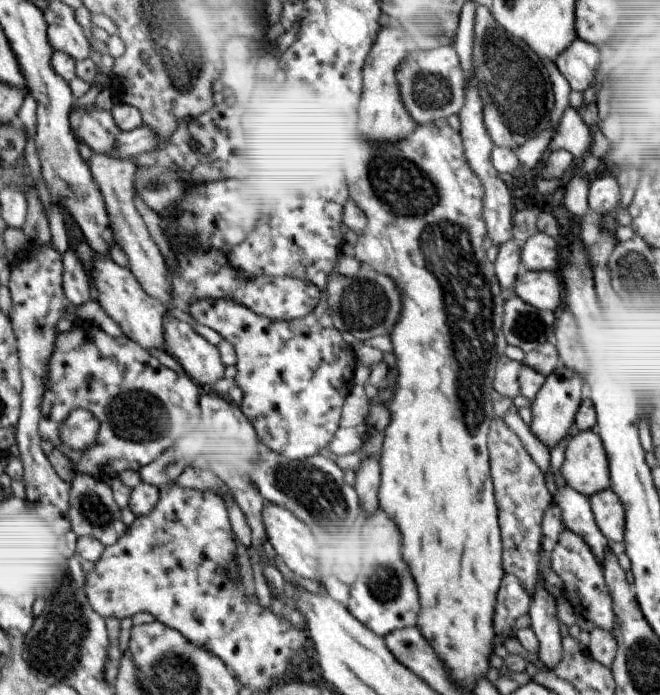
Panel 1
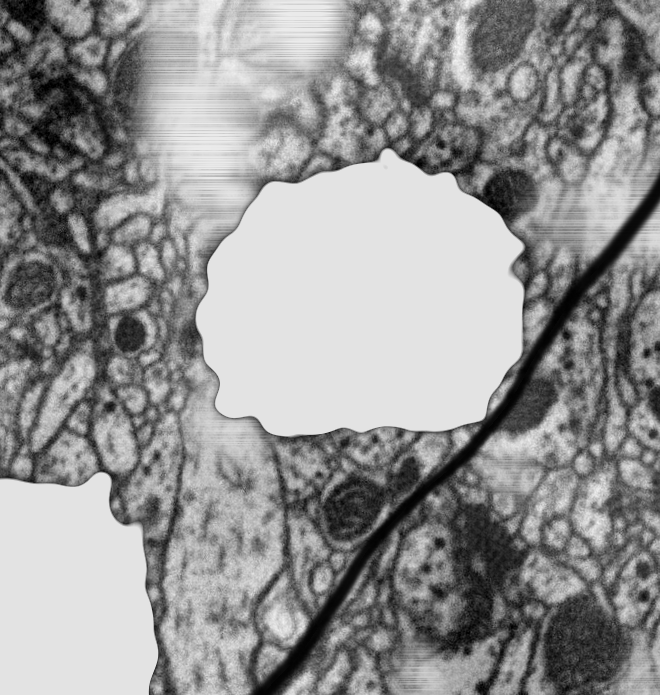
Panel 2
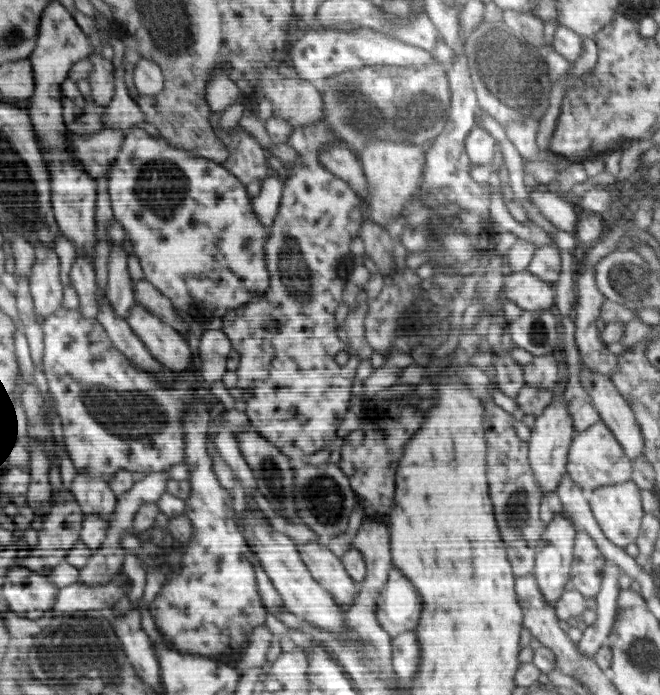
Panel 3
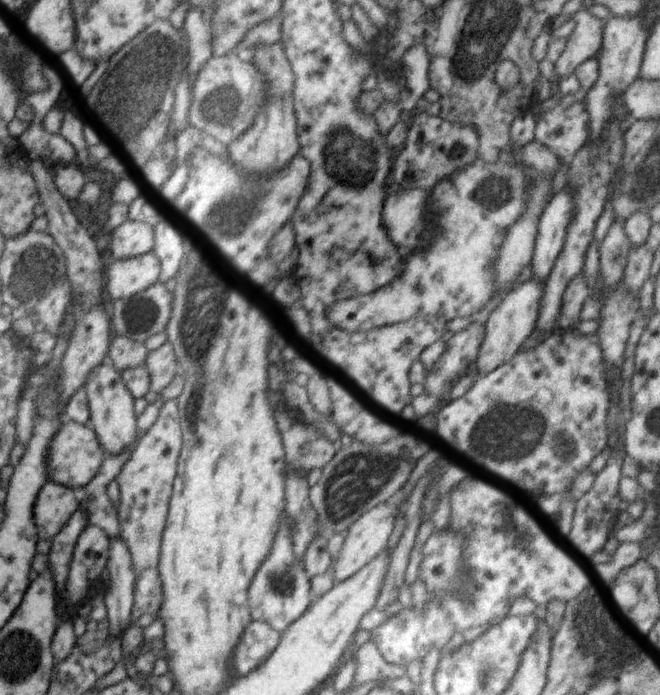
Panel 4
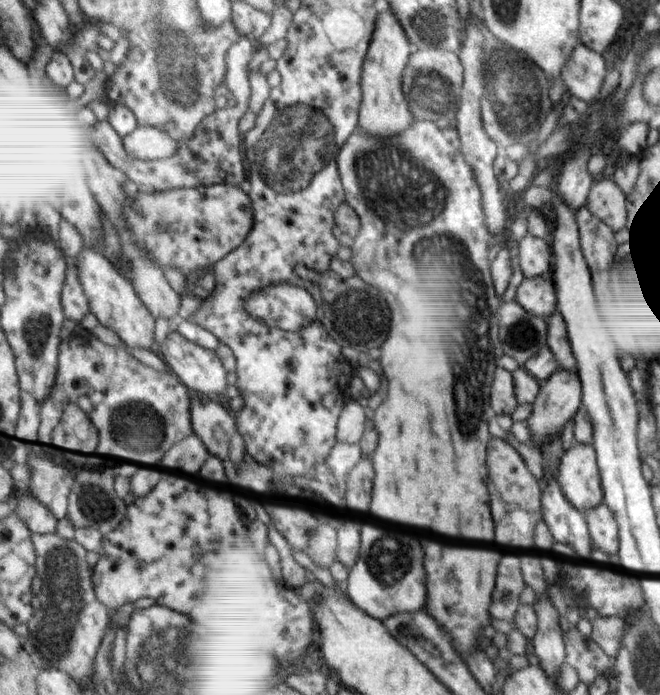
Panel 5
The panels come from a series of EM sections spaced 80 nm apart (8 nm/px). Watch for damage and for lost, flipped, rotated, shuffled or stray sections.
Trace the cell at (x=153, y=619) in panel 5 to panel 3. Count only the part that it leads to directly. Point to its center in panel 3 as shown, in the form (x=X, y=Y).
(x=196, y=687)

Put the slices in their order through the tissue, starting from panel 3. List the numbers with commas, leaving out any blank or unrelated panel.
3, 2, 4, 1, 5

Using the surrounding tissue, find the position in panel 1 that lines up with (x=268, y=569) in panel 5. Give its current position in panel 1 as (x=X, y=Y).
(x=264, y=589)

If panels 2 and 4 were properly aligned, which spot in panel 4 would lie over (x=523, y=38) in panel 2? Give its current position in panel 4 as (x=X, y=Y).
(x=508, y=37)

